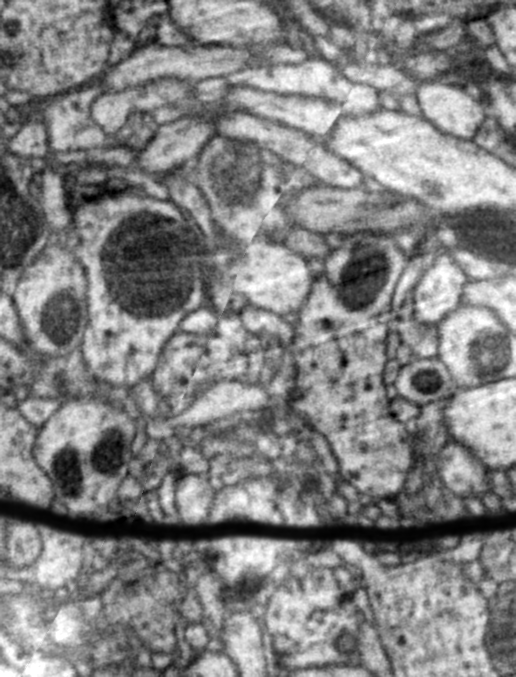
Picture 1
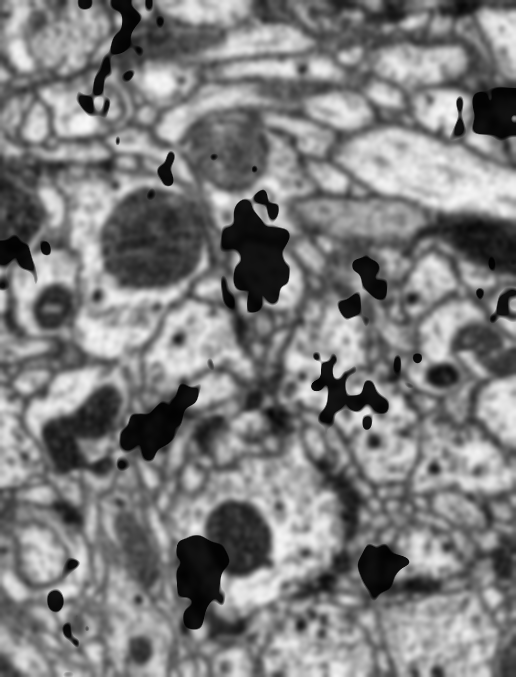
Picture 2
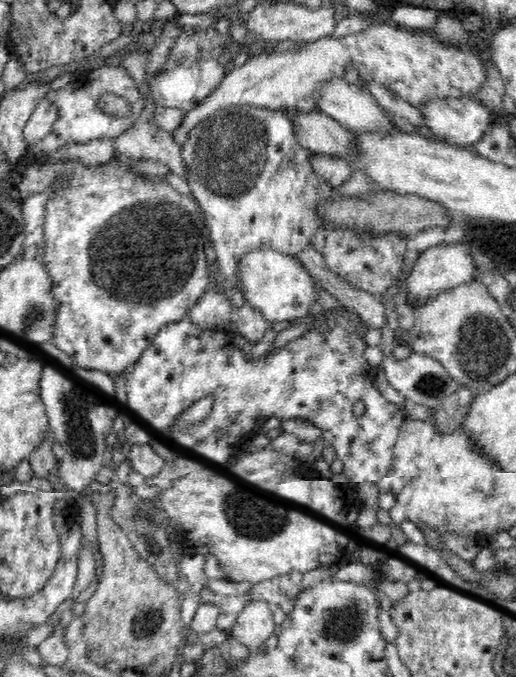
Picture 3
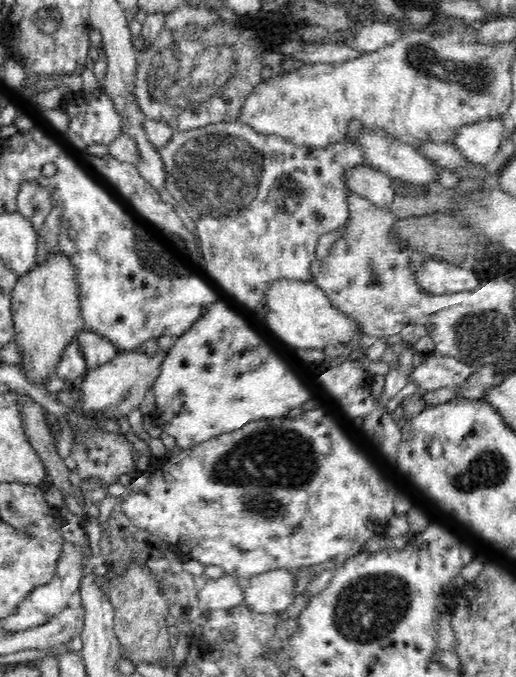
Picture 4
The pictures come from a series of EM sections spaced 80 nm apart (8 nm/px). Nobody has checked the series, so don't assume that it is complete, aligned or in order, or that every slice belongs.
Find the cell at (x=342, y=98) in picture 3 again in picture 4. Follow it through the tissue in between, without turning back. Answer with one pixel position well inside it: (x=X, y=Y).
(x=404, y=163)

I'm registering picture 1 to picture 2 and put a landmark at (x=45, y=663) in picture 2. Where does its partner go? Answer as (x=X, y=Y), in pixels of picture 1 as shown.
(x=14, y=660)

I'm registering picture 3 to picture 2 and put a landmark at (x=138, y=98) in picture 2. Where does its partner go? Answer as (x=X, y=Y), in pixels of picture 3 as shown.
(x=147, y=102)

